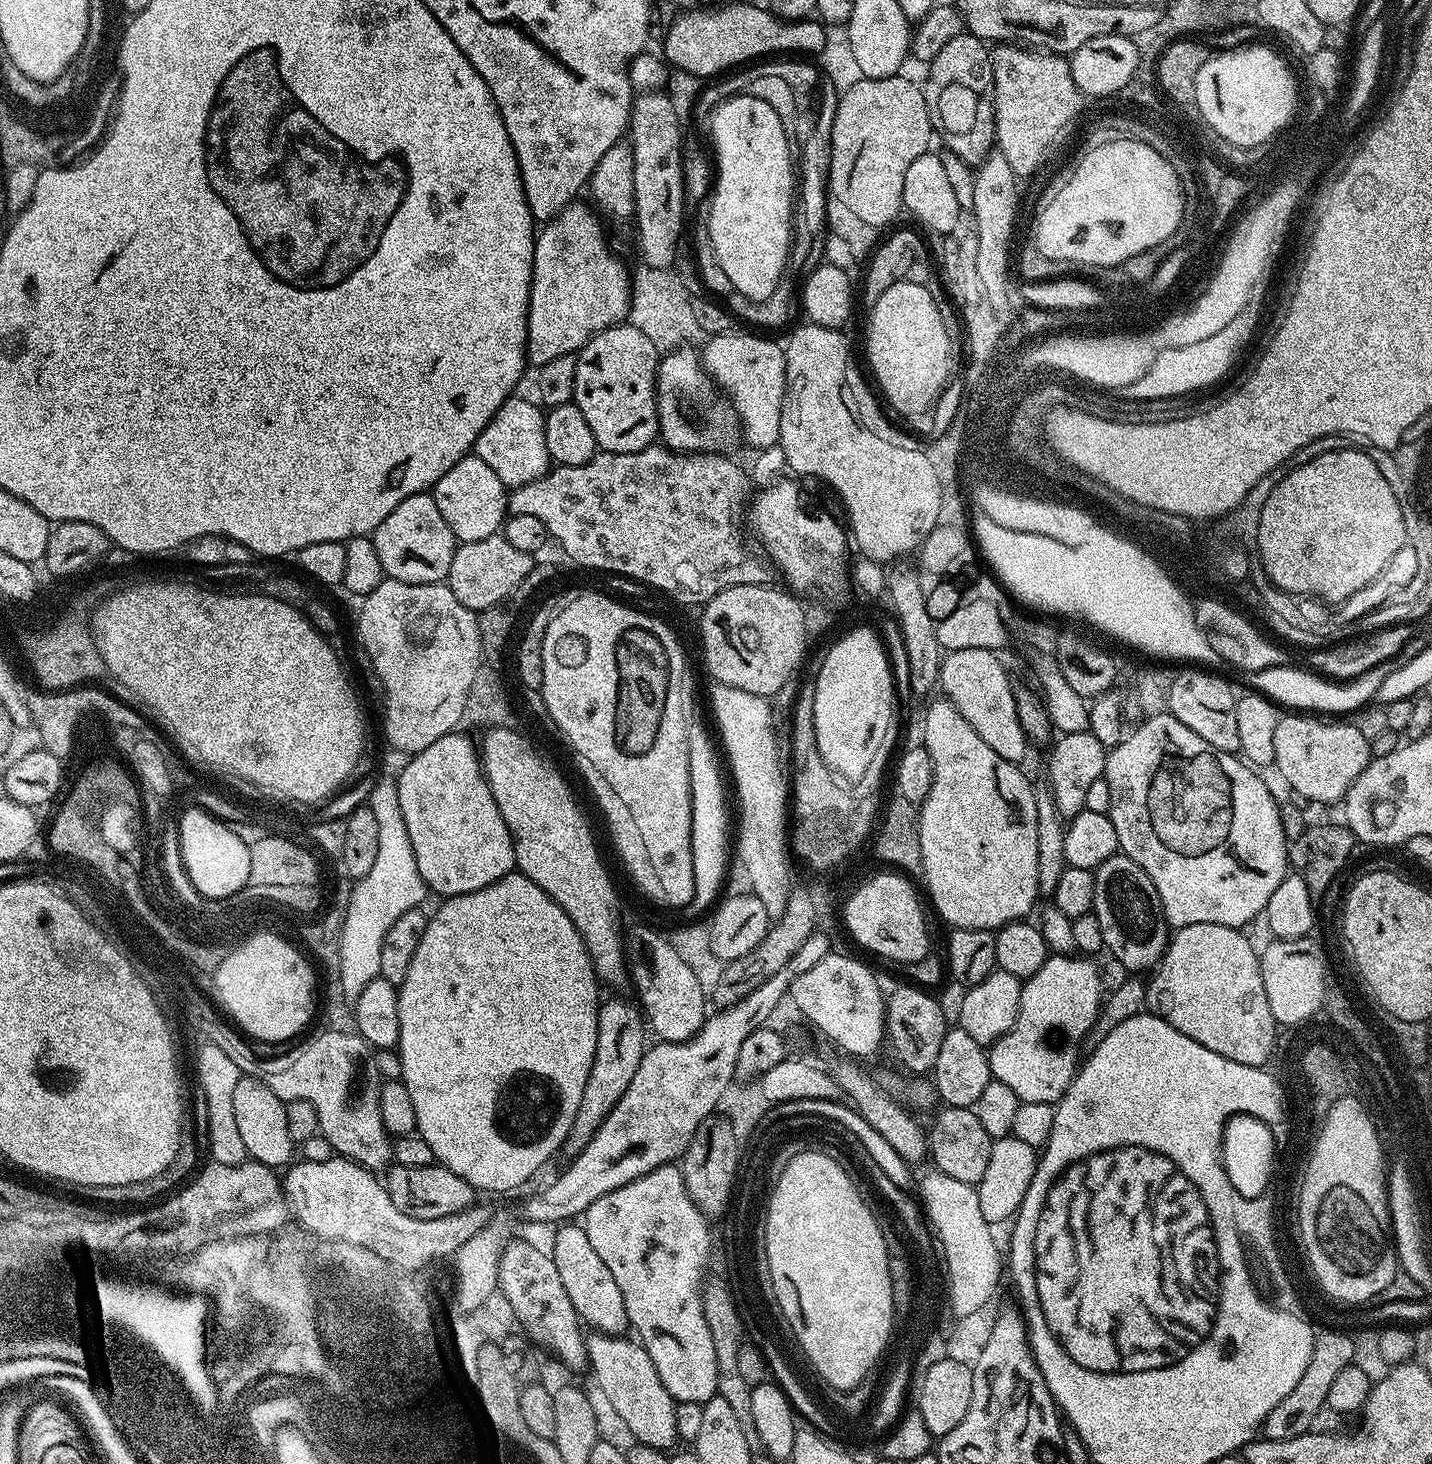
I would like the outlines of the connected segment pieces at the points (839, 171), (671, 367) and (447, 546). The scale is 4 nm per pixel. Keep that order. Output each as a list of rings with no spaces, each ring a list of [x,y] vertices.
[[[904,74],[890,78],[859,80],[846,90],[834,104],[832,114],[832,162],[830,165],[830,191],[851,209],[855,217],[862,218],[868,226],[880,230],[904,208],[904,183],[906,170],[923,152],[929,151],[934,133],[932,116],[926,106],[923,87],[907,80]]]
[[[690,346],[669,351],[659,361],[656,412],[659,414],[659,435],[667,447],[684,454],[724,454],[741,441],[739,416],[731,401],[715,388],[715,381],[703,368],[699,353],[694,353]]]
[[[419,492],[394,506],[390,514],[371,533],[378,562],[382,562],[384,575],[398,582],[438,584],[447,581],[450,562],[458,547],[456,536],[446,526],[446,518],[438,511],[438,502],[428,492]]]

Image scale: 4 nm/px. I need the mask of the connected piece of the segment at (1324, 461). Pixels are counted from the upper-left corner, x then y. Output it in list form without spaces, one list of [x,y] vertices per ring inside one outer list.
[[[1345,446],[1336,452],[1323,452],[1305,464],[1285,471],[1262,508],[1256,529],[1257,552],[1273,585],[1291,596],[1312,596],[1325,603],[1341,605],[1350,595],[1374,581],[1392,556],[1407,543],[1405,513],[1390,482],[1374,466],[1367,451]]]

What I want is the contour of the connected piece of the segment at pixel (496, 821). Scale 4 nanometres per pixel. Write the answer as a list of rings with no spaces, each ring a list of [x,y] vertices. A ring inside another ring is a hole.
[[[453,730],[413,755],[408,762],[395,781],[406,830],[410,833],[410,846],[414,846],[414,862],[418,862],[418,874],[422,874],[429,893],[437,892],[440,898],[470,894],[513,871],[516,855],[512,835],[498,810],[498,802],[494,802],[477,745],[472,745],[471,738],[463,736],[460,730]]]

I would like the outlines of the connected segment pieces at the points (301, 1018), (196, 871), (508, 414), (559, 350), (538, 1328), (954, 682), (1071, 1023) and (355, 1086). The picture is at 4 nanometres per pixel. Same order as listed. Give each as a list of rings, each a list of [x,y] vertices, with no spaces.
[[[275,931],[268,938],[245,939],[235,945],[231,957],[226,958],[223,970],[214,976],[214,983],[221,1006],[236,1019],[235,1027],[241,1033],[247,1034],[253,1041],[288,1040],[291,1036],[301,1035],[299,1032],[307,1026],[312,1016],[312,991],[316,988],[312,968],[308,965],[309,957],[303,954],[294,945],[287,944]]]
[[[203,811],[188,812],[178,821],[178,829],[184,834],[186,870],[191,874],[193,886],[210,899],[224,899],[240,891],[250,878],[250,854],[248,844],[227,823]]]
[[[520,394],[509,396],[506,402],[502,402],[494,418],[490,418],[486,430],[482,430],[482,434],[478,434],[476,439],[474,455],[482,458],[482,462],[486,462],[486,466],[490,466],[494,474],[498,474],[508,490],[526,486],[526,482],[534,482],[550,471],[545,413],[539,403],[529,400],[523,400]]]
[[[580,203],[569,204],[536,234],[528,303],[527,363],[532,366],[579,352],[590,337],[613,328],[629,315],[630,268],[608,249],[601,217],[587,203]]]
[[[510,1240],[499,1260],[497,1287],[507,1298],[517,1323],[539,1347],[548,1348],[563,1364],[574,1372],[588,1368],[588,1345],[584,1326],[566,1288],[559,1277],[551,1255],[530,1242]]]
[[[964,649],[949,652],[945,655],[940,667],[939,691],[950,703],[978,730],[982,742],[994,750],[1002,758],[1014,765],[1021,763],[1020,759],[1030,749],[1030,742],[1022,730],[1022,722],[1018,718],[1016,693],[1014,684],[1008,681],[1008,672],[999,660],[1000,656],[990,649]]]
[[[1052,954],[1042,970],[1023,981],[1020,990],[1018,1018],[1014,1026],[1002,1038],[987,1049],[988,1065],[993,1080],[1010,1086],[1014,1094],[1023,1103],[1046,1103],[1055,1105],[1064,1096],[1064,1091],[1076,1076],[1081,1063],[1080,1043],[1089,1039],[1096,1020],[1102,1014],[1102,1005],[1106,999],[1106,987],[1100,981],[1100,972],[1092,965],[1091,959],[1080,954]]]
[[[325,1031],[309,1040],[301,1039],[297,1048],[281,1056],[272,1056],[269,1060],[263,1060],[259,1055],[244,1056],[244,1048],[240,1048],[240,1044],[232,1044],[232,1036],[227,1039],[229,1050],[226,1052],[232,1052],[232,1056],[240,1060],[238,1070],[243,1075],[270,1086],[279,1100],[310,1102],[310,1106],[318,1110],[319,1135],[328,1139],[335,1155],[353,1160],[364,1168],[387,1169],[394,1160],[394,1140],[382,1120],[382,1075],[376,1065],[377,1053],[355,1031]]]

